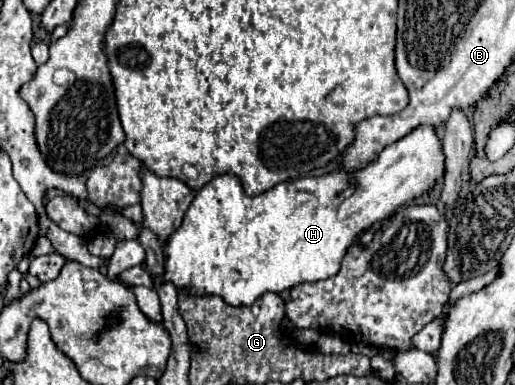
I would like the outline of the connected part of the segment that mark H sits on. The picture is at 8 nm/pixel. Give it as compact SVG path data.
M418 127L416 131L412 131L410 135L406 135L404 139L388 145L378 161L370 163L366 169L362 171L356 171L354 175L346 175L342 171L336 171L336 173L328 173L324 177L304 177L304 179L296 179L296 181L284 181L284 183L278 183L276 187L272 187L270 191L264 191L256 197L250 197L244 193L244 187L242 187L242 181L236 177L236 175L218 175L216 179L212 179L210 183L206 183L194 197L190 209L186 211L184 215L184 223L168 237L168 241L164 243L164 273L162 275L152 275L152 281L154 285L162 285L162 283L172 283L176 289L182 289L182 291L188 291L192 297L202 297L202 295L218 295L224 299L224 303L232 305L232 307L240 307L240 305L252 305L260 295L264 293L284 293L286 289L292 289L300 283L306 283L306 281L322 281L322 279L328 279L332 275L338 273L340 269L340 261L348 249L348 245L356 239L356 235L360 235L362 231L366 231L366 227L372 227L374 223L382 223L386 217L390 217L400 205L412 201L414 197L422 195L424 191L428 191L436 179L440 179L444 175L444 153L442 153L442 145L440 145L440 139L436 135L436 131L432 127Z

